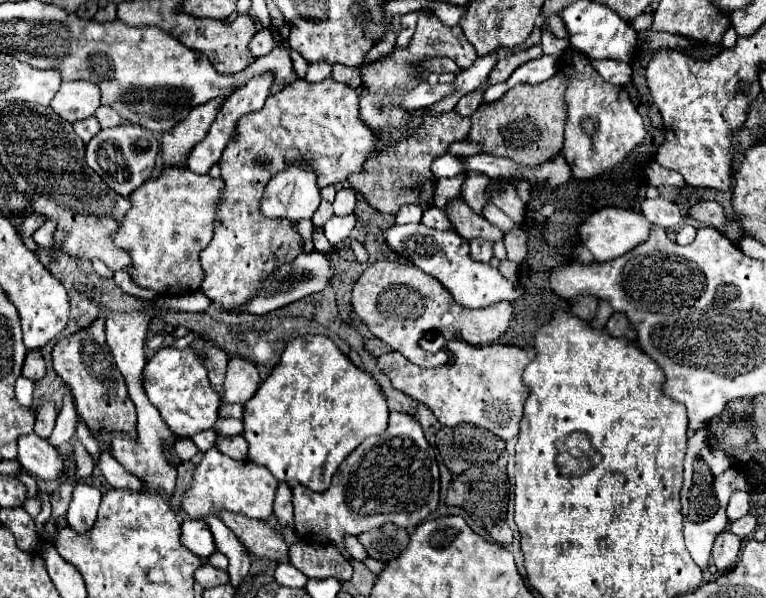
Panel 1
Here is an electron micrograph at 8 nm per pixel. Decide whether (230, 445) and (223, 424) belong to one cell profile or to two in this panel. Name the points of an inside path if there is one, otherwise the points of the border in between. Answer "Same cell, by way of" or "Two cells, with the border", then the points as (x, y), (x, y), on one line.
Two cells, with the border (217, 433), (222, 433), (224, 436), (235, 436), (238, 434), (243, 434)

